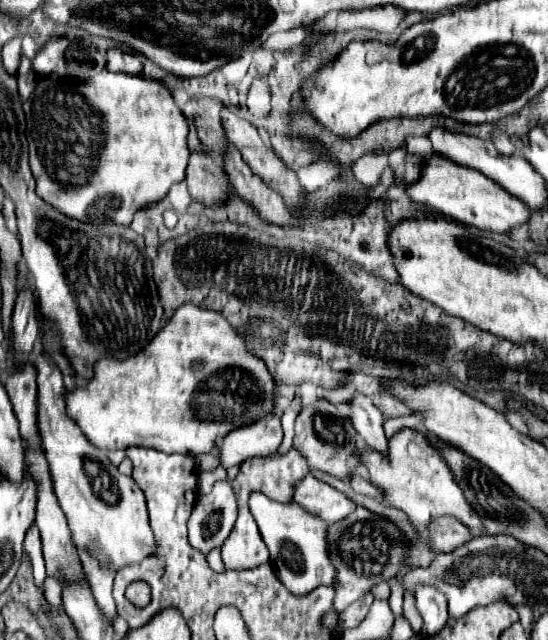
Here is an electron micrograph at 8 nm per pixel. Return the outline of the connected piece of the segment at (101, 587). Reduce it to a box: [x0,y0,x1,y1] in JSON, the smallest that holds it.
[78,551,117,623]

